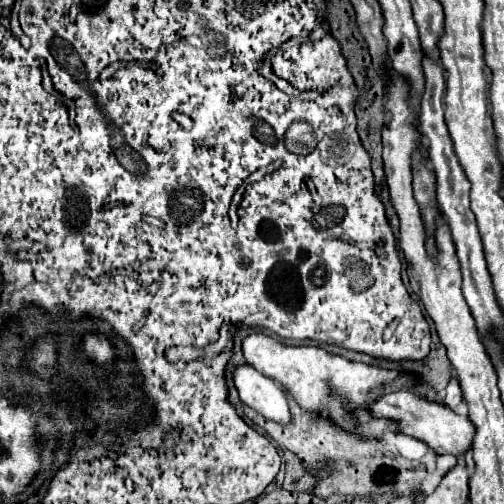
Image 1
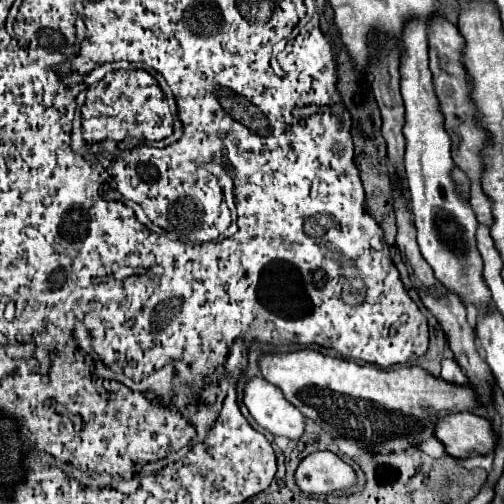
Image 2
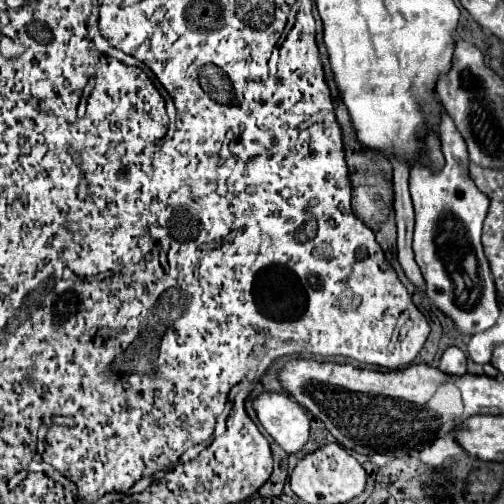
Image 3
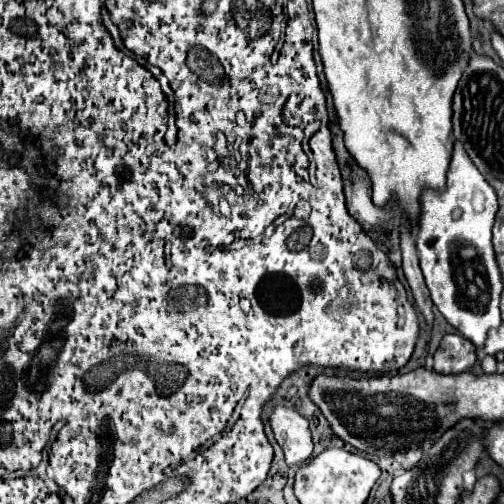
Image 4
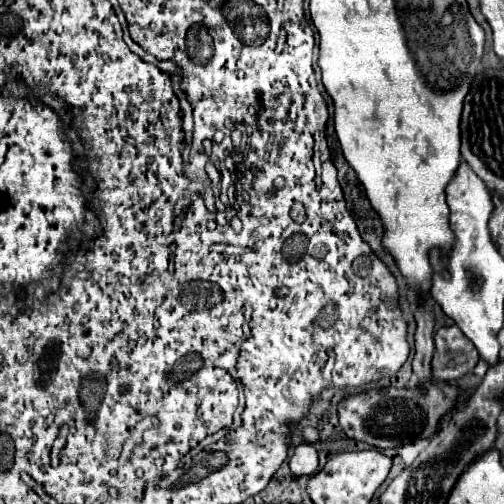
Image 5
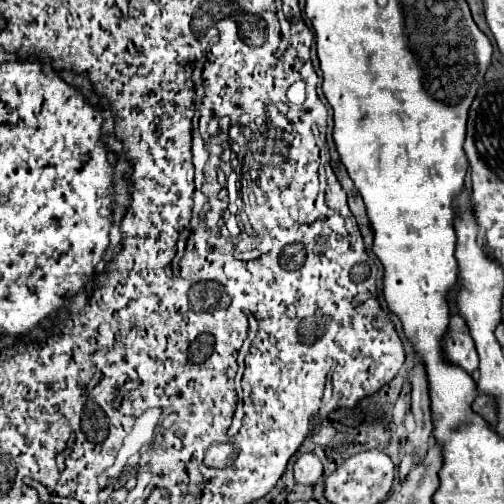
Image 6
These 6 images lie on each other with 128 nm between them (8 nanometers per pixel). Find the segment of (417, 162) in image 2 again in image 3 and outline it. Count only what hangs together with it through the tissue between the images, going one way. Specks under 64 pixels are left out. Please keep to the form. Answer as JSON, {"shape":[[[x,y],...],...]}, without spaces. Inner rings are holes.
{"shape":[[[444,110],[438,132],[446,166],[440,172],[432,172],[426,166],[410,170],[410,194],[416,210],[414,254],[432,304],[454,320],[460,334],[474,336],[496,324],[500,316],[494,278],[482,248],[482,226],[490,200],[472,184],[466,144]]]}

